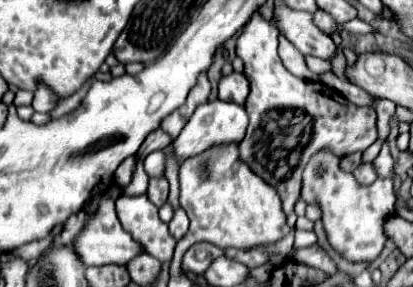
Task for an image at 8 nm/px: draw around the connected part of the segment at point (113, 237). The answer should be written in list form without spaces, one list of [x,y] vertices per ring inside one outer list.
[[[102,194],[98,198],[98,210],[96,214],[86,222],[84,230],[76,236],[76,252],[82,258],[82,262],[86,266],[106,266],[106,264],[120,264],[126,266],[128,260],[132,260],[132,256],[144,252],[144,248],[140,248],[140,242],[134,240],[128,232],[124,232],[124,228],[118,222],[116,216],[116,200],[110,194]]]

